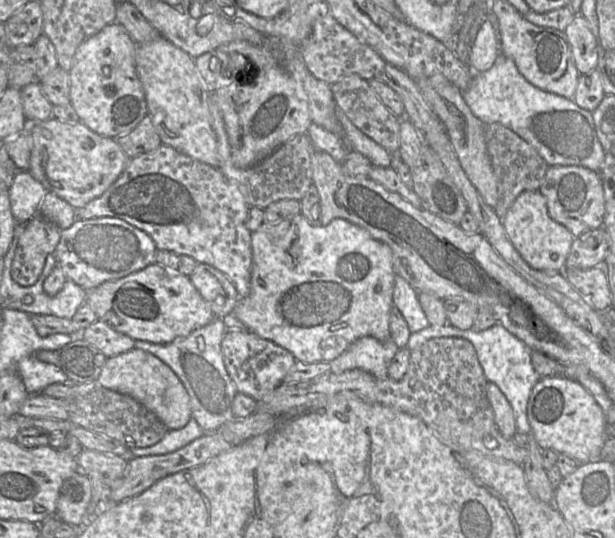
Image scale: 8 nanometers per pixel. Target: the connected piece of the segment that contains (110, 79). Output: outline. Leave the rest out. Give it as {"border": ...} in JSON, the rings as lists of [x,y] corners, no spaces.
{"border":[[[118,22],[106,25],[77,48],[69,73],[69,103],[79,122],[105,137],[117,138],[147,115],[142,84],[135,66],[137,44]]]}

